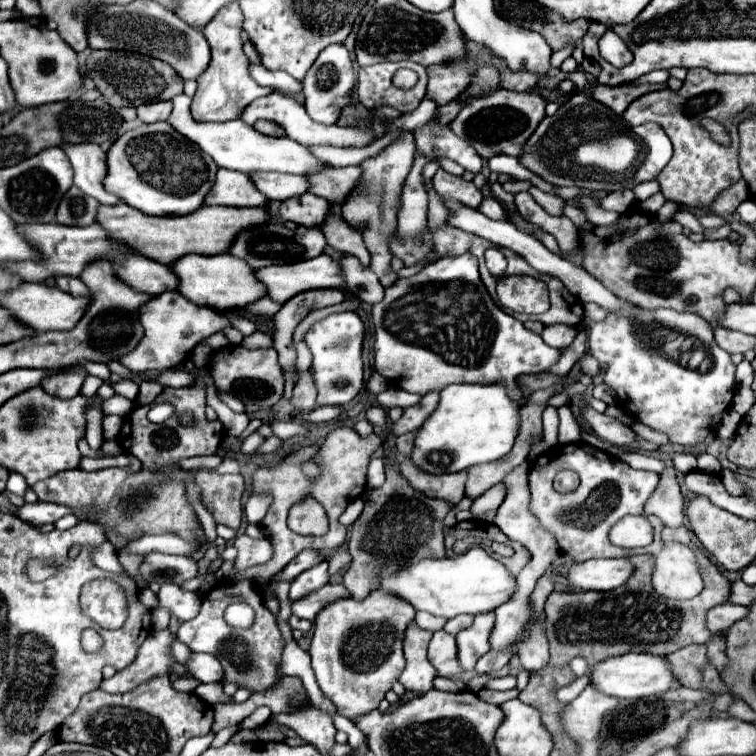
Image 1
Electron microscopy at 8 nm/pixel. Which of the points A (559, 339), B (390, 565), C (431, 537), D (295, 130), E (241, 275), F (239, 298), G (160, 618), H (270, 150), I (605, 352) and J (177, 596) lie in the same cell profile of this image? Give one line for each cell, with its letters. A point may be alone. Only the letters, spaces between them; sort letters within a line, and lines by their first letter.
A
B C
D
E F
G
H
I
J

